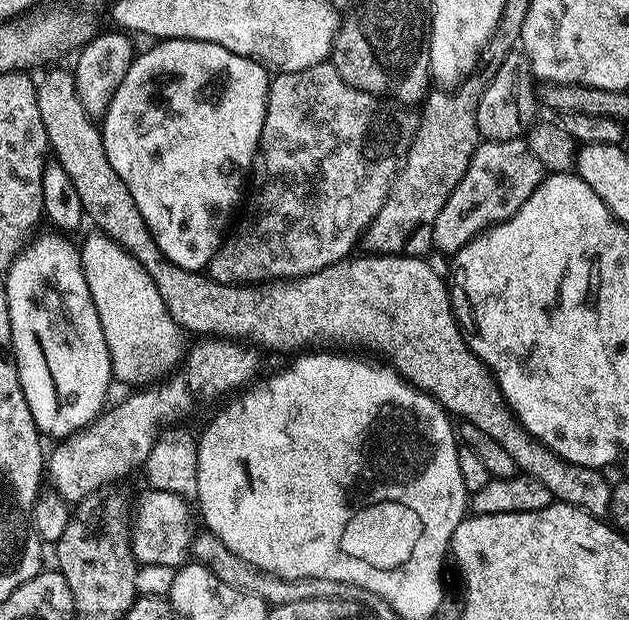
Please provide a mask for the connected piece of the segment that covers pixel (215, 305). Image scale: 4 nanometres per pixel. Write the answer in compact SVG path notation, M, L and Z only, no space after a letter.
M59 66L48 67L46 69L46 71L44 71L44 72L47 72L47 71L48 72L45 73L43 77L41 77L41 78L38 77L37 87L35 90L35 93L37 94L37 110L41 110L41 122L45 122L45 130L47 131L47 142L48 142L50 151L53 153L54 163L61 165L61 167L65 170L65 174L69 174L69 178L73 182L73 187L75 187L75 189L77 190L77 194L81 198L81 206L83 207L84 217L86 217L86 219L88 221L90 221L90 223L92 220L92 222L95 223L97 227L99 227L96 229L98 229L98 231L100 233L102 233L102 235L109 237L113 242L119 244L120 247L122 247L124 249L124 251L128 252L128 254L130 254L133 258L135 258L137 260L137 262L139 262L141 264L141 266L145 270L145 274L149 274L149 278L151 278L153 280L153 286L157 286L157 294L159 294L161 296L161 298L163 299L163 301L165 302L165 306L167 307L167 312L169 313L169 315L171 315L171 317L174 318L176 325L178 325L178 327L180 329L182 329L182 331L184 333L196 332L196 334L197 334L196 337L199 337L199 338L207 338L207 337L212 336L215 338L244 338L246 341L249 341L249 342L255 342L255 341L251 341L251 340L257 340L259 343L264 344L265 347L272 348L272 350L275 352L291 352L292 351L291 353L294 353L296 350L306 349L308 346L318 345L318 344L315 344L318 342L318 340L341 340L345 344L364 344L365 347L373 348L375 351L381 352L383 355L387 356L387 357L385 357L386 363L388 365L390 365L390 367L394 368L395 371L398 372L399 375L402 376L403 379L406 380L408 384L412 384L414 386L414 388L420 388L420 390L422 390L422 392L427 393L428 396L432 396L434 398L434 400L436 400L436 402L438 402L439 405L441 405L441 407L447 409L448 413L450 413L450 415L452 417L458 418L458 416L463 416L463 417L459 417L459 418L462 418L464 421L466 421L466 423L472 424L473 426L477 426L477 430L481 430L485 434L489 434L489 438L493 438L496 442L498 442L498 444L501 445L501 447L503 447L507 453L509 453L509 458L513 458L513 462L515 463L516 469L518 469L518 471L520 473L522 473L522 475L532 476L533 478L537 478L537 482L543 483L543 485L549 489L549 491L552 494L552 497L554 497L554 499L556 501L558 501L558 503L568 504L569 506L577 506L581 510L585 510L586 512L588 512L589 515L598 516L600 518L606 517L608 515L608 513L610 513L610 511L611 511L611 490L612 490L613 484L612 484L612 481L609 482L606 480L605 477L603 477L606 475L604 475L604 473L602 471L600 471L600 469L586 468L585 466L577 466L576 464L567 463L566 460L559 459L559 457L556 456L554 452L551 452L550 449L548 449L546 447L546 445L542 444L542 442L540 440L537 440L537 439L535 439L535 437L529 435L529 433L523 429L522 424L520 424L519 421L515 419L515 414L514 414L514 412L511 411L510 408L508 408L507 401L503 399L503 395L501 394L501 392L499 390L499 386L498 386L498 384L496 384L494 377L491 375L490 372L487 371L486 368L483 367L483 363L480 362L479 357L476 356L475 353L471 351L471 345L469 343L468 337L465 335L465 332L464 332L464 336L463 336L462 330L459 329L459 324L457 321L455 321L455 308L453 305L451 305L450 294L447 293L446 282L443 281L442 278L439 277L437 273L435 273L435 268L433 265L426 264L426 262L425 262L426 259L424 259L423 256L408 256L406 254L367 254L367 257L365 257L364 260L359 260L356 262L356 264L351 264L352 262L340 262L337 264L330 264L329 267L322 268L321 271L314 272L314 274L311 276L305 276L305 277L303 277L302 280L288 280L286 282L281 282L281 283L275 282L275 283L272 283L270 286L238 286L236 284L219 284L219 283L217 283L217 281L211 279L210 275L204 274L202 271L190 272L189 270L185 270L181 266L177 266L174 262L172 262L172 260L167 260L165 258L165 254L157 246L157 242L153 238L153 234L149 230L149 226L145 226L145 218L141 218L141 210L137 210L137 202L133 202L133 194L129 194L129 186L125 186L125 182L121 182L121 174L117 174L117 170L113 170L113 166L109 166L109 158L105 154L105 146L103 145L103 134L102 134L100 125L98 123L96 123L96 121L93 119L93 117L88 114L88 112L85 110L85 106L81 106L81 98L77 94L77 82L75 81L74 71L67 69L67 72L66 72L66 70L63 68L55 68L55 67L59 67Z

